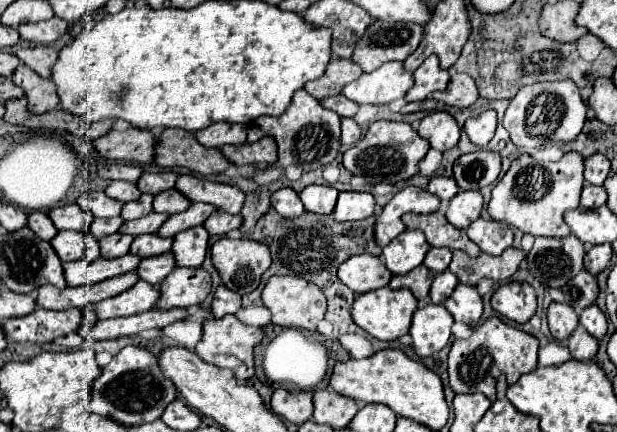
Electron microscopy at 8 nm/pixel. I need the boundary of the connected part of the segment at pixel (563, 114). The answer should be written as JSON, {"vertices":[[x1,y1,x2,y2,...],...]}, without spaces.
{"vertices":[[571,80,563,82,537,82,533,86,523,86,517,96,511,100,503,126,511,136,515,146,539,148,553,142,575,140,587,118,587,106,579,96,579,88]]}

